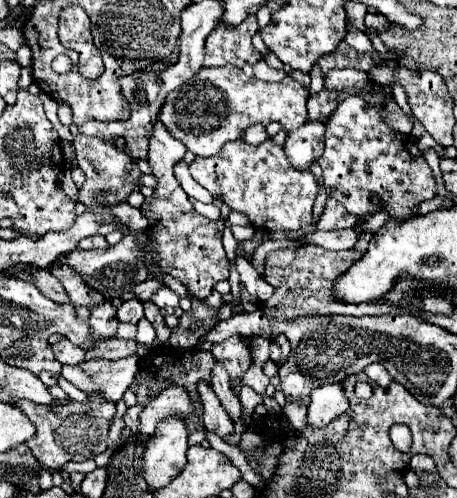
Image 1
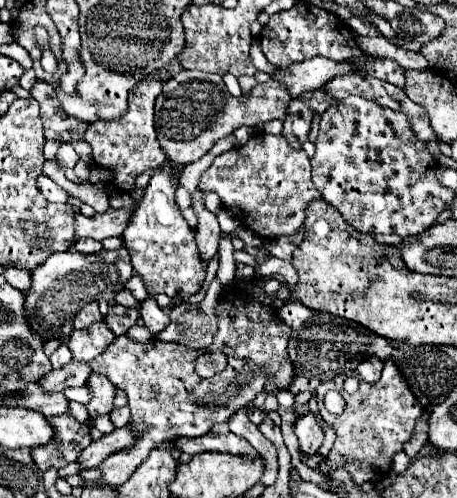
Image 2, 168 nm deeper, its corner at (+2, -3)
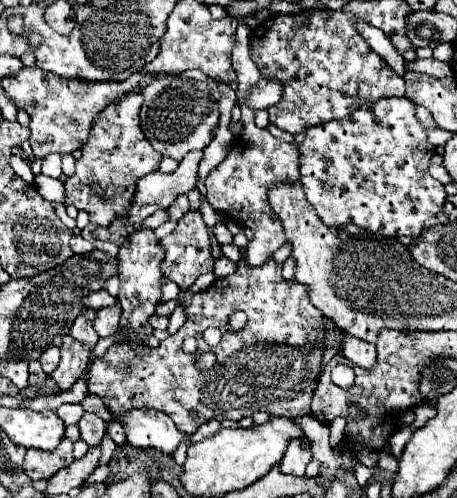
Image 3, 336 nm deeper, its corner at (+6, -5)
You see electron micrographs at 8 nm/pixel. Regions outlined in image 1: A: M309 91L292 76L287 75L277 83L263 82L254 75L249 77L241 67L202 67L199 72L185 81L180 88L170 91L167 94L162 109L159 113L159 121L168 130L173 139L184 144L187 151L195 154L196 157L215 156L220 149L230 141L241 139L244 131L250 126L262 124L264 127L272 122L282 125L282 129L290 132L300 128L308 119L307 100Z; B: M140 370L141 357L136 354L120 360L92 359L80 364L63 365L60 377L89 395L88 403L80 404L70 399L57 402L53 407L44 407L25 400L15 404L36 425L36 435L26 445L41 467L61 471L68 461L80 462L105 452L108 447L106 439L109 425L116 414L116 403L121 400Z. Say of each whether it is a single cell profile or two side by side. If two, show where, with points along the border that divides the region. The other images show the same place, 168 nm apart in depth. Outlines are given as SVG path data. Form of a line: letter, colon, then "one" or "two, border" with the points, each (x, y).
A: one
B: two, border (89, 396), (96, 395), (115, 404)

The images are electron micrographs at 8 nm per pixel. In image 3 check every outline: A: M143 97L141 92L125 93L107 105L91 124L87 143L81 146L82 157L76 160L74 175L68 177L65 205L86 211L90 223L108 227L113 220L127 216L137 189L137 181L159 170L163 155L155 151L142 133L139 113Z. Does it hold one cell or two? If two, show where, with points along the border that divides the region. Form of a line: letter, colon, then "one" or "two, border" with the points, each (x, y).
A: one

